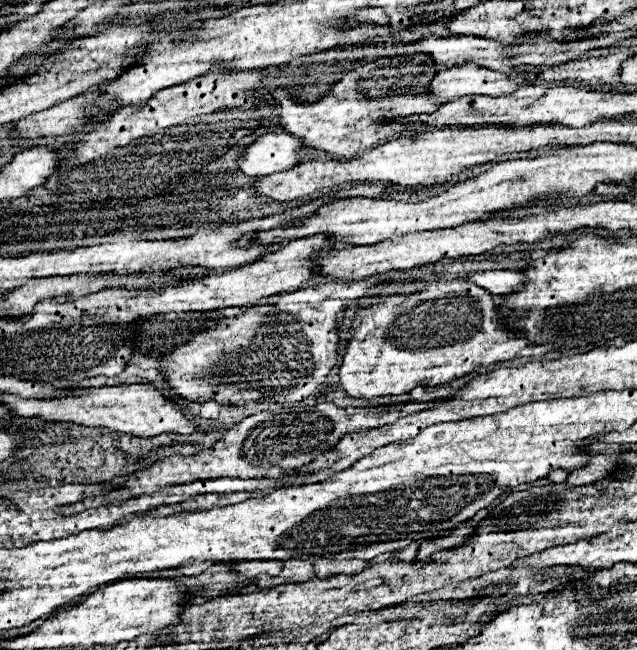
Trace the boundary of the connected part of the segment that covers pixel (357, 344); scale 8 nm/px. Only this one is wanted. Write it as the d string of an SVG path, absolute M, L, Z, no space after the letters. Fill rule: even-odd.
M430 282L420 292L406 296L388 296L376 304L362 308L354 314L350 324L350 340L344 352L344 362L338 370L340 384L352 398L380 398L412 392L416 386L442 386L456 378L462 378L478 368L486 368L496 362L512 360L522 348L528 346L524 336L516 336L504 330L496 312L498 298L484 288L466 282Z

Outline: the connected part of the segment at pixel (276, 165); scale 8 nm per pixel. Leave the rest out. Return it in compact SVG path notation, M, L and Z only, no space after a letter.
M268 132L246 146L238 160L238 168L250 178L284 172L284 168L292 168L296 160L302 160L300 150L300 140L288 136L286 132Z

